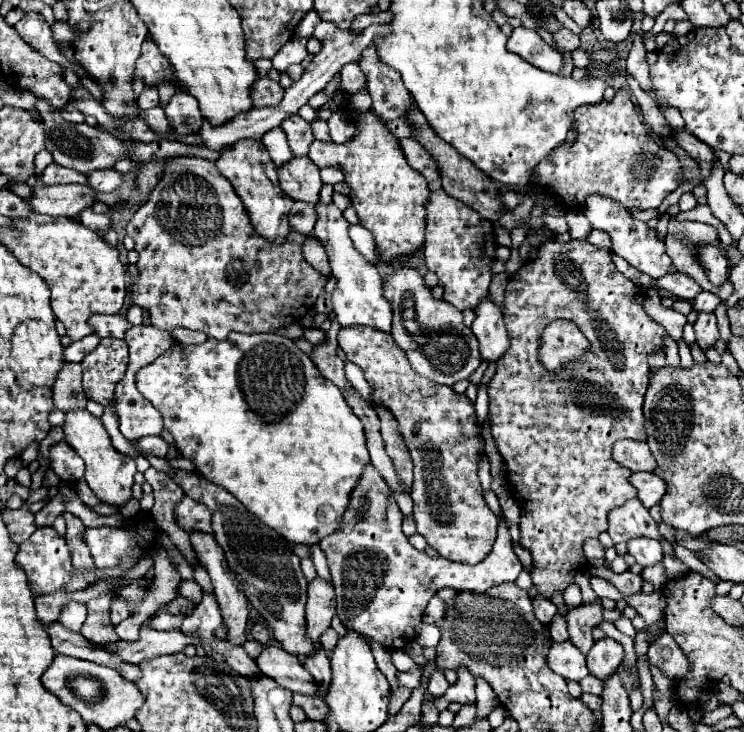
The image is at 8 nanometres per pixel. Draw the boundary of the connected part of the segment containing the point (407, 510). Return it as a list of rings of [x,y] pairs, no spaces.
[[[392,490],[392,498],[396,498],[396,504],[398,504],[398,508],[400,508],[400,512],[402,512],[404,516],[412,514],[412,498],[410,498],[410,494]]]

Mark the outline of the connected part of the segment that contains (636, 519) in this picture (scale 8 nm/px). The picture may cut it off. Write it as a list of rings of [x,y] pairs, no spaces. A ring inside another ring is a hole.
[[[638,498],[628,500],[624,506],[612,510],[612,514],[608,516],[608,534],[612,536],[614,544],[645,536],[658,539],[662,544],[664,555],[675,557],[673,546],[658,532],[657,523],[650,516],[648,508],[640,504]]]

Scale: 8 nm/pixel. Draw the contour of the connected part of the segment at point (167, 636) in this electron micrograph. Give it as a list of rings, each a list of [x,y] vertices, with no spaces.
[[[146,624],[140,630],[140,638],[134,640],[132,644],[126,644],[124,650],[118,652],[118,656],[130,664],[140,664],[146,658],[156,658],[162,654],[178,654],[190,644],[196,646],[196,640],[184,636],[184,632],[180,630],[160,632],[154,630],[150,624]]]

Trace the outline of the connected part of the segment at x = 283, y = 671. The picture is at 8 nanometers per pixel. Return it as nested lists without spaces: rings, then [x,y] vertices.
[[[264,646],[264,650],[256,658],[256,664],[260,666],[260,672],[264,676],[272,678],[282,688],[316,696],[316,684],[308,678],[302,662],[298,658],[292,658],[292,654],[288,654],[280,646]]]

